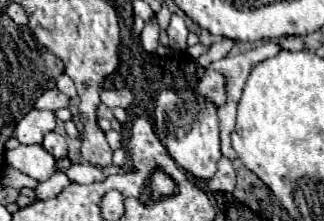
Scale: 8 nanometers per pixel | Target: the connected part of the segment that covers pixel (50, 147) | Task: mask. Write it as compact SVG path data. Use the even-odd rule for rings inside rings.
M48 132L48 134L44 136L42 146L44 146L54 158L66 156L66 138L60 136L60 134L56 134L56 132Z

